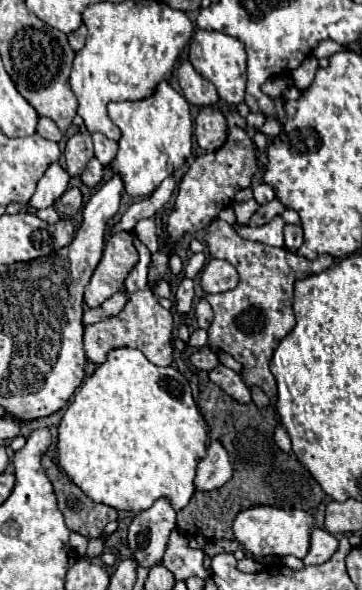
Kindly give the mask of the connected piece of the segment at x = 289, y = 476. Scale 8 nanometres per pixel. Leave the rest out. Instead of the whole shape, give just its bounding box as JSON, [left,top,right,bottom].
[177,382,325,540]

